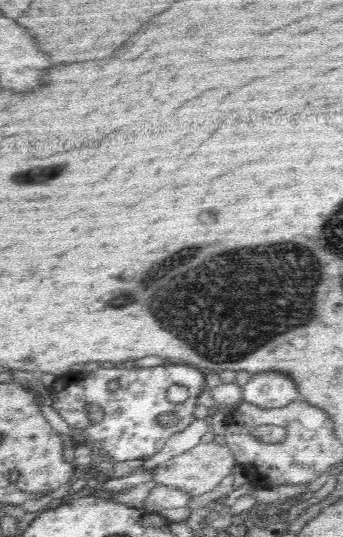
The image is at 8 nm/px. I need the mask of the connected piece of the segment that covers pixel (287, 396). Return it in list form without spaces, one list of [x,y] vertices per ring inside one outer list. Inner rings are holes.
[[[269,371],[252,375],[252,379],[242,387],[242,401],[270,410],[304,399],[298,393],[296,384],[290,376],[278,371]]]

